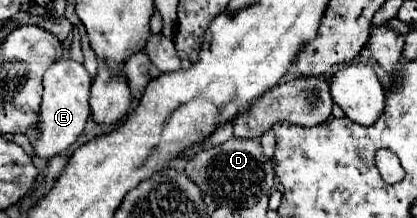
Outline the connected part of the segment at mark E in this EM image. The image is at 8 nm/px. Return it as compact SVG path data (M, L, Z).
M69 58L57 60L43 76L43 102L41 102L41 122L39 122L39 134L31 136L29 142L37 150L37 156L51 158L65 148L69 148L77 136L83 132L85 122L89 118L89 88L91 88L91 76L83 68L83 64L77 64Z

